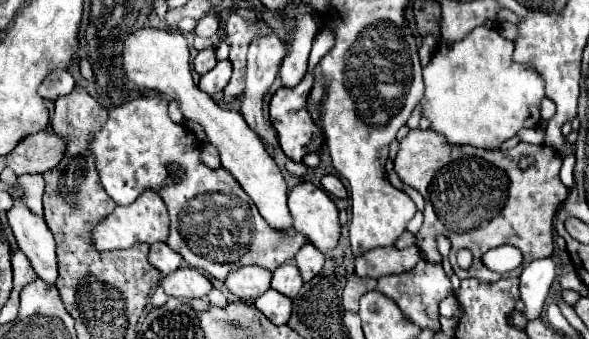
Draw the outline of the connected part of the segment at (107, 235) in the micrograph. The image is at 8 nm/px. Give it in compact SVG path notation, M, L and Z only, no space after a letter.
M144 190L138 200L134 200L128 206L116 206L114 212L110 212L106 218L96 222L90 230L90 240L94 250L106 252L106 250L124 250L130 248L136 242L154 244L158 240L166 240L170 230L170 219L166 212L166 204L154 190Z

